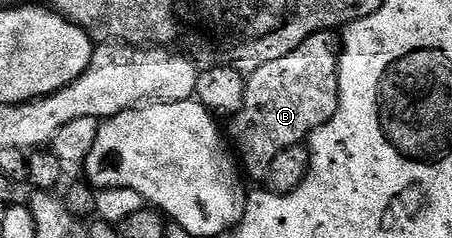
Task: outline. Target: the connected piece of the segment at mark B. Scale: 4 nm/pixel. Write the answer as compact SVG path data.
M332 31L314 33L298 49L286 53L286 57L278 57L278 61L270 61L270 65L262 65L247 76L246 101L242 101L242 109L230 119L230 143L249 180L267 180L270 164L282 149L301 146L309 135L334 117L340 104L341 49L334 36Z

